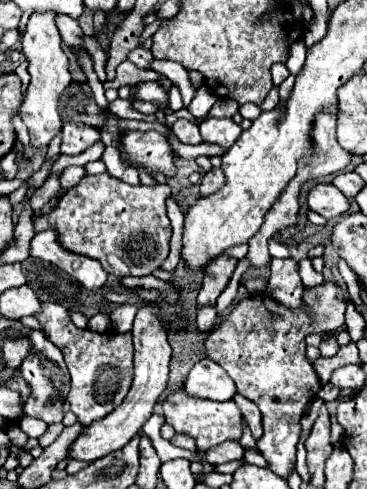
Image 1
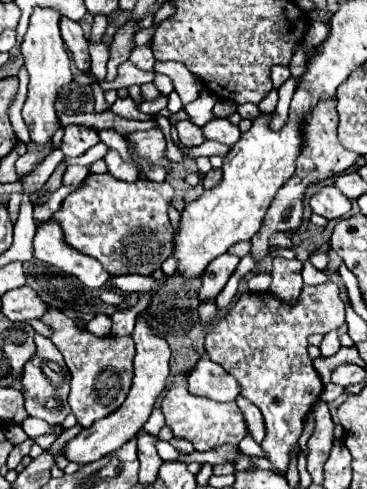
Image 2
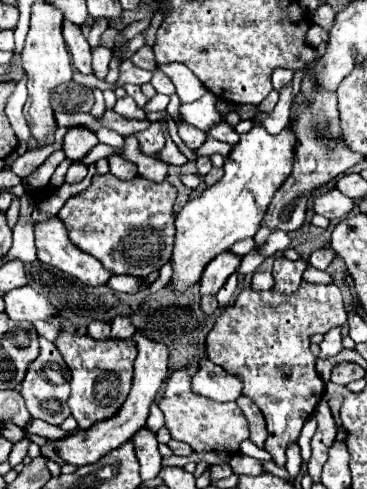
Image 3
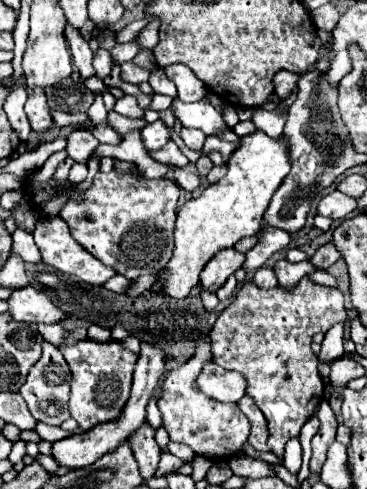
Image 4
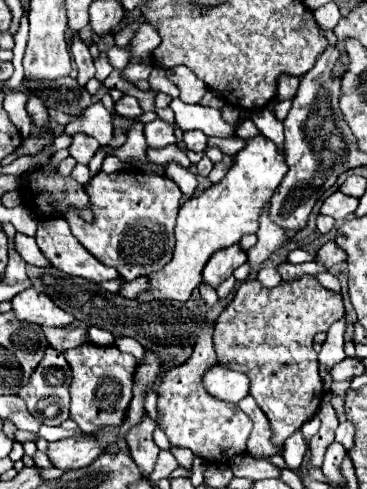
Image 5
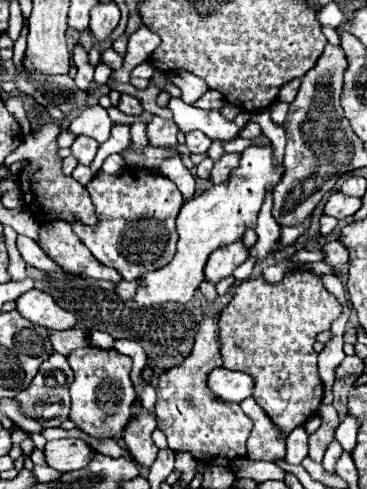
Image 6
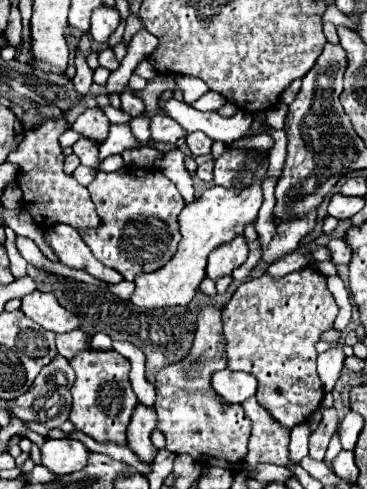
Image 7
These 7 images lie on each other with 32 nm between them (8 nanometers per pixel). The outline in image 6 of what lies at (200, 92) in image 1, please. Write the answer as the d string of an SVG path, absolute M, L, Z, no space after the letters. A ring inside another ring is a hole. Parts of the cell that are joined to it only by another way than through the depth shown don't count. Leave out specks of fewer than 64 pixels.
M170 98L166 108L172 112L172 118L180 126L182 132L200 130L208 138L214 138L214 140L234 140L250 122L250 112L242 110L230 122L218 110L200 110L196 106L182 102L180 98Z

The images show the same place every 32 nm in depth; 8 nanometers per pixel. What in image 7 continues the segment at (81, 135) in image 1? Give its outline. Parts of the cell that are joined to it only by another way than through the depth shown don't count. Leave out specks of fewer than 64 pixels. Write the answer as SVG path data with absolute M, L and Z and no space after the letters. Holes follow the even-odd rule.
M80 138L74 146L74 154L80 158L80 162L84 166L90 166L90 168L96 168L98 166L98 146L92 142L92 140L86 140L86 138Z

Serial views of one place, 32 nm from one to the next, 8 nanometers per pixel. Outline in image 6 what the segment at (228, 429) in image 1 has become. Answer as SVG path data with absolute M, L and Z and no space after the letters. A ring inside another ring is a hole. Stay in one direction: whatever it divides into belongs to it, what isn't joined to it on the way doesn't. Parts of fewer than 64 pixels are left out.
M206 314L200 320L190 356L182 364L160 372L156 386L158 400L154 410L158 416L158 428L166 434L170 450L190 452L202 464L228 468L232 460L246 456L246 440L252 430L248 428L248 424L252 422L238 404L224 402L210 392L210 388L206 386L210 368L222 368L218 344L218 314Z

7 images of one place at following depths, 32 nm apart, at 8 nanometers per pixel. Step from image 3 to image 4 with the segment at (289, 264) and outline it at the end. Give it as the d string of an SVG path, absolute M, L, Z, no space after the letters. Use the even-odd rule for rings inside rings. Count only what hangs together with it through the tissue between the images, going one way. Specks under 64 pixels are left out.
M280 260L274 266L274 270L278 274L278 280L280 280L280 286L294 286L294 284L298 284L298 280L302 276L306 276L316 269L312 262L292 263L288 260Z

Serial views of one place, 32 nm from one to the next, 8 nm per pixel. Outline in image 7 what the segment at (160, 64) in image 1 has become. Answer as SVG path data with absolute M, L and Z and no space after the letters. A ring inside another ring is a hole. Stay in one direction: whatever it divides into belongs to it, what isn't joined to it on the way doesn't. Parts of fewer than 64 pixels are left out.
M176 74L174 80L176 80L176 84L180 86L180 90L182 90L182 94L184 94L184 100L186 100L188 104L192 104L194 100L198 100L202 94L210 92L210 88L206 86L206 82L202 82L200 78Z

